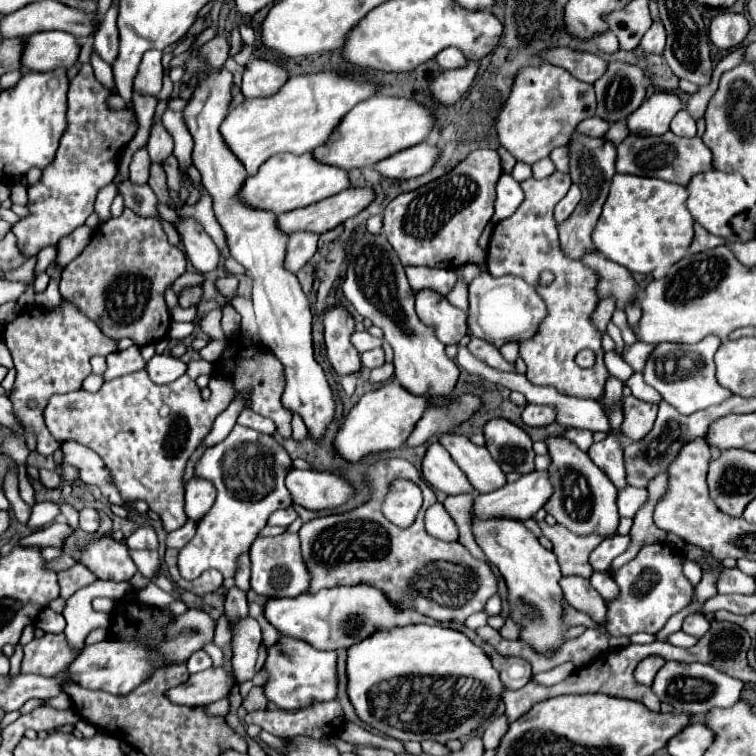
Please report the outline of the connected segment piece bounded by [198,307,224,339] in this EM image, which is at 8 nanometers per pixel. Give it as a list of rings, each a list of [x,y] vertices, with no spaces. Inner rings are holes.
[[[216,307],[214,311],[210,311],[198,325],[202,327],[204,333],[208,333],[212,339],[222,339],[222,327],[220,327],[220,319],[222,319],[222,309]]]

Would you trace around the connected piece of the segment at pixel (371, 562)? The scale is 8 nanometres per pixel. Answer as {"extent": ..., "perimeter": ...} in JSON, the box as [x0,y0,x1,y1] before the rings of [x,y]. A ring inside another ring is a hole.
{"extent":[298,459,496,623],"perimeter":[[[404,459],[380,461],[370,467],[368,481],[374,495],[366,505],[342,515],[318,517],[300,527],[298,537],[302,559],[312,577],[308,593],[338,585],[366,583],[384,591],[384,595],[400,609],[416,609],[436,621],[464,623],[468,615],[482,611],[486,601],[496,594],[496,577],[489,565],[472,557],[460,541],[448,543],[426,533],[424,513],[432,503],[436,503],[436,495],[416,467]],[[396,479],[416,481],[424,493],[424,505],[410,529],[400,529],[398,525],[388,523],[382,513],[388,485]]]}

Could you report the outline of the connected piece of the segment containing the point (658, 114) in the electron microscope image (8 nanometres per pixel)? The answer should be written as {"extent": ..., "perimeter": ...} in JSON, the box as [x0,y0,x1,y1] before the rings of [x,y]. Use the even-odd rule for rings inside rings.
{"extent":[626,93,682,135],"perimeter":[[[672,93],[650,95],[634,113],[628,115],[626,125],[630,135],[664,135],[670,129],[670,121],[680,107],[682,101]]]}

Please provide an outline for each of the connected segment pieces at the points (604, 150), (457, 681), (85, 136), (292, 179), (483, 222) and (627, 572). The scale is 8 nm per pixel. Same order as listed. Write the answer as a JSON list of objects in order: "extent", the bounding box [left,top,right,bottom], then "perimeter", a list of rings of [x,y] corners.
[{"extent":[558,131,616,259],"perimeter":[[[574,131],[566,147],[568,147],[568,155],[570,155],[570,179],[572,179],[572,183],[576,183],[580,187],[582,201],[578,203],[578,207],[574,209],[570,219],[566,223],[558,225],[558,231],[560,231],[562,251],[572,259],[580,259],[582,253],[594,249],[594,245],[590,241],[590,233],[602,213],[602,205],[608,197],[610,181],[616,173],[616,169],[614,169],[616,145],[612,145],[612,141],[604,141],[604,137],[584,137]]]},{"extent":[346,625,504,743],"perimeter":[[[404,625],[404,627],[392,627],[392,629],[386,629],[386,631],[376,631],[372,633],[370,637],[366,637],[364,641],[358,641],[356,645],[348,647],[348,657],[346,657],[346,675],[348,675],[348,683],[346,683],[346,693],[348,693],[348,699],[356,711],[356,715],[366,723],[370,725],[372,729],[384,733],[384,735],[390,735],[394,739],[400,739],[400,741],[422,741],[422,739],[434,739],[438,743],[446,743],[448,739],[466,739],[468,735],[472,735],[474,731],[480,729],[480,725],[492,715],[492,711],[500,705],[500,693],[504,691],[500,679],[498,679],[498,673],[494,671],[488,655],[476,647],[466,635],[454,631],[454,629],[448,629],[448,627],[440,627],[440,625]]]},{"extent":[14,63,138,255],"perimeter":[[[84,63],[80,73],[70,81],[70,91],[68,91],[68,129],[60,141],[60,149],[56,151],[54,161],[42,171],[42,177],[38,183],[28,185],[28,217],[22,217],[14,227],[14,235],[18,237],[18,247],[26,255],[36,255],[40,249],[48,245],[56,245],[60,237],[72,233],[76,227],[84,225],[84,221],[92,215],[94,211],[94,199],[100,187],[112,183],[118,171],[118,155],[122,149],[132,141],[132,137],[138,131],[138,119],[136,113],[128,107],[124,109],[110,109],[108,107],[108,97],[114,91],[104,87],[96,77],[94,69],[90,63]]]},{"extent":[238,153,348,215],"perimeter":[[[280,153],[280,155],[270,157],[258,169],[256,175],[252,175],[244,181],[238,197],[248,207],[264,209],[264,211],[272,211],[274,215],[280,215],[280,213],[292,211],[292,209],[308,207],[326,197],[332,197],[332,195],[340,193],[342,189],[348,189],[348,173],[344,169],[320,165],[318,161],[314,161],[314,157],[310,153],[304,153],[300,157],[290,155],[290,153]]]},{"extent":[384,149,502,269],"perimeter":[[[478,149],[444,177],[392,199],[384,211],[384,233],[398,259],[404,265],[448,265],[452,269],[464,263],[484,263],[486,251],[480,249],[478,239],[492,219],[496,181],[502,173],[498,153]]]},{"extent":[608,541,694,635],"perimeter":[[[666,541],[644,545],[640,553],[616,571],[616,583],[620,597],[608,603],[608,633],[632,635],[632,633],[658,633],[666,621],[688,607],[694,599],[694,587],[682,573],[682,555]]]}]

